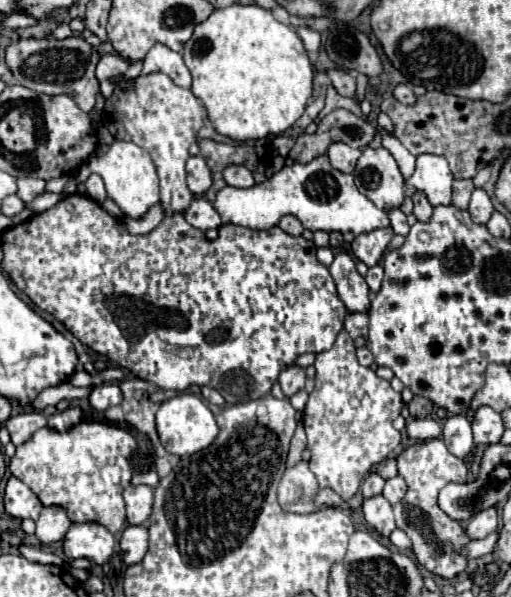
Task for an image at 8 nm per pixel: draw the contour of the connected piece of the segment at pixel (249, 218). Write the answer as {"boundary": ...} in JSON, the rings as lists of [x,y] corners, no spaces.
{"boundary":[[[325,155],[313,159],[311,163],[293,163],[291,167],[283,167],[271,179],[257,183],[251,189],[225,187],[217,193],[215,209],[219,211],[223,223],[249,227],[255,231],[275,227],[279,219],[289,213],[293,213],[309,231],[353,231],[359,235],[379,227],[389,227],[387,213],[375,207],[375,203],[371,203],[371,199],[367,199],[355,187],[353,175],[333,169]]]}

